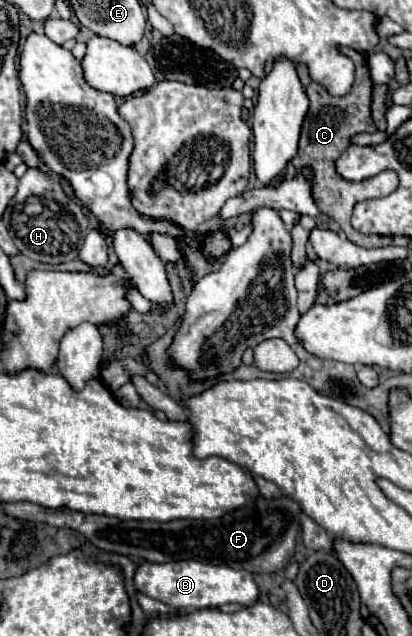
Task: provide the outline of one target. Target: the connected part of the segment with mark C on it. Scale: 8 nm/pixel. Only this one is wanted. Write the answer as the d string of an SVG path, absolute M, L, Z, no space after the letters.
M342 48L342 52L346 56L350 56L356 64L354 88L344 98L330 96L316 82L312 82L306 88L306 94L310 98L310 108L308 108L308 114L304 118L304 124L302 124L300 148L298 148L298 154L294 156L292 164L296 166L296 170L302 170L302 168L312 170L310 182L312 182L312 198L314 198L316 206L320 208L320 212L324 212L326 216L330 216L332 220L336 220L340 224L340 228L348 236L348 240L352 240L354 244L366 246L366 248L380 248L380 246L388 246L392 242L392 238L390 236L364 236L364 234L360 234L358 230L354 230L350 226L350 214L352 214L352 208L354 208L356 202L362 202L362 200L368 200L368 198L388 196L396 190L396 186L394 184L384 184L386 180L380 180L380 178L368 178L368 180L362 180L362 182L348 182L336 172L336 160L350 146L350 138L354 134L362 134L362 132L376 132L376 126L374 126L372 116L370 116L372 80L370 80L370 70L368 70L366 58L362 54L350 50L350 48Z

